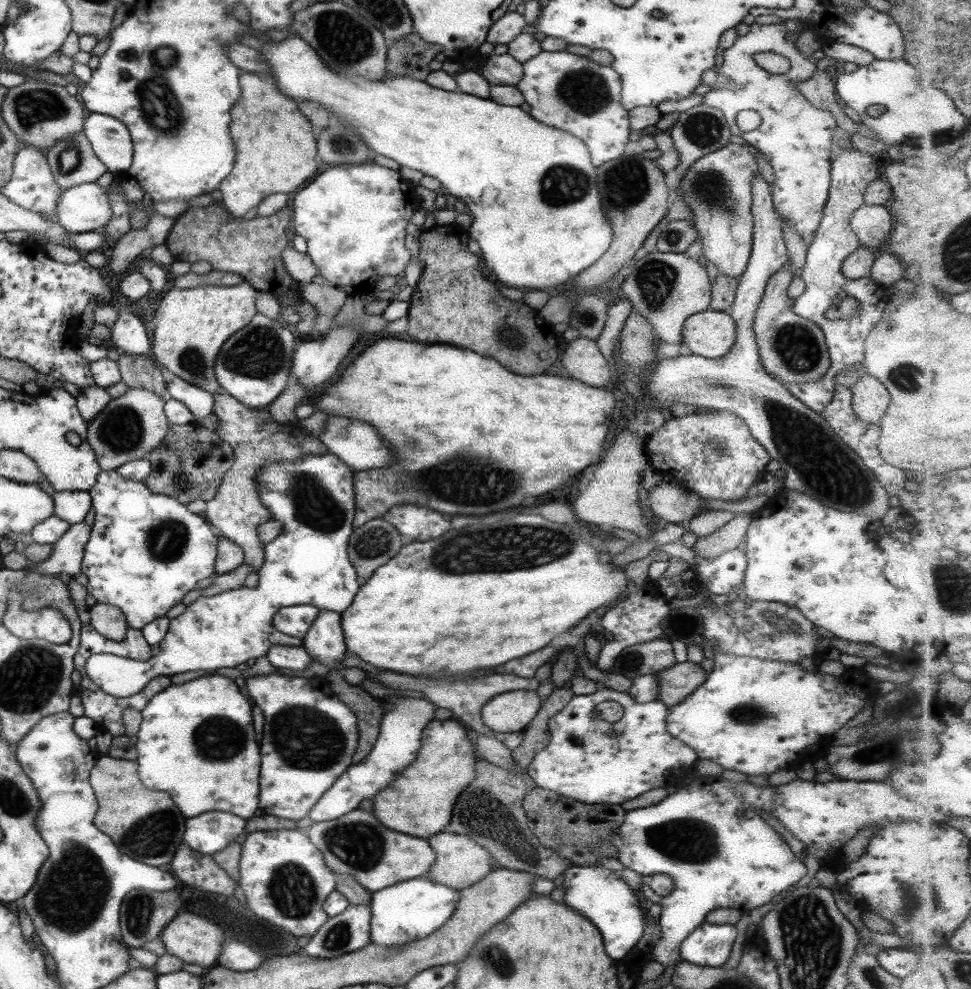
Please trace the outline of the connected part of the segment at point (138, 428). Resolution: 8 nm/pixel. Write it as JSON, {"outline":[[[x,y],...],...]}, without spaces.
{"outline":[[[127,388],[122,396],[112,399],[87,425],[86,441],[95,454],[100,471],[115,470],[129,460],[144,458],[161,442],[169,428],[163,411],[164,398],[143,388]]]}

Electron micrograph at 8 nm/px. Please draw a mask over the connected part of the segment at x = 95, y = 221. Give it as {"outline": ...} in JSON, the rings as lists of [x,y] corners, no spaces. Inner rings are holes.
{"outline":[[[96,182],[66,188],[57,199],[55,221],[71,235],[100,230],[109,217],[108,189]]]}

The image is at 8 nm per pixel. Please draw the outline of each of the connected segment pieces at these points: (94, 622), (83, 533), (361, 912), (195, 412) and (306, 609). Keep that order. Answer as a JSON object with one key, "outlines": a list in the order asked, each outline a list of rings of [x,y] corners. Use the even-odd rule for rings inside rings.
{"outlines":[[[[95,602],[93,606],[88,607],[88,613],[89,624],[101,636],[113,642],[124,639],[128,626],[117,607]]],[[[84,521],[69,525],[67,531],[53,543],[51,555],[44,561],[36,563],[29,570],[41,574],[41,576],[59,577],[59,574],[75,576],[80,572],[83,547],[89,538],[90,532],[91,526],[85,524]]],[[[348,904],[347,908],[331,916],[315,931],[300,953],[317,959],[333,959],[360,950],[368,945],[371,910],[370,904]]],[[[173,376],[169,382],[165,382],[166,397],[177,400],[193,415],[193,422],[198,424],[203,418],[207,418],[213,409],[213,396],[205,392],[203,388],[197,388],[177,376]]],[[[310,604],[279,607],[272,618],[272,625],[284,636],[303,638],[311,622],[318,616],[318,610]]]]}

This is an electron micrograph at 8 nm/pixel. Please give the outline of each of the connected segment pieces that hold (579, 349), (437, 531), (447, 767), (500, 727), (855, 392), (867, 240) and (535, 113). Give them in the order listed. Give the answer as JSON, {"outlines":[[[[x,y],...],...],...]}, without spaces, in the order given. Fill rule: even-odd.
{"outlines":[[[[578,337],[567,344],[565,352],[561,354],[561,365],[563,365],[569,377],[589,386],[604,387],[611,378],[610,369],[612,368],[612,364],[608,363],[608,360],[600,354],[596,343],[593,340]]],[[[411,504],[389,508],[381,518],[392,524],[401,536],[413,538],[413,542],[425,542],[449,530],[449,520],[445,520],[441,514]]],[[[433,719],[425,725],[421,731],[421,747],[415,755],[415,759],[405,765],[405,769],[399,772],[399,776],[393,779],[393,782],[383,788],[381,792],[373,796],[373,808],[371,814],[381,822],[385,829],[399,832],[400,834],[409,834],[409,836],[419,836],[419,839],[427,839],[431,834],[441,832],[451,816],[451,806],[469,782],[475,777],[475,760],[477,756],[473,746],[469,743],[467,735],[464,734],[466,727],[456,719],[437,720]]],[[[512,690],[489,699],[480,714],[483,724],[493,732],[523,732],[540,706],[536,691]]],[[[864,372],[849,389],[852,392],[852,410],[857,419],[877,425],[890,402],[887,389]]],[[[863,204],[853,211],[849,228],[857,236],[860,246],[879,246],[888,238],[893,219],[885,205]]],[[[543,50],[522,63],[522,66],[522,77],[515,87],[523,95],[525,104],[530,106],[529,116],[541,124],[556,127],[556,130],[581,140],[587,146],[591,162],[595,167],[623,154],[630,132],[628,111],[623,109],[619,103],[620,76],[610,66],[595,64],[589,58],[569,54],[565,50],[559,52],[545,52]]]]}

